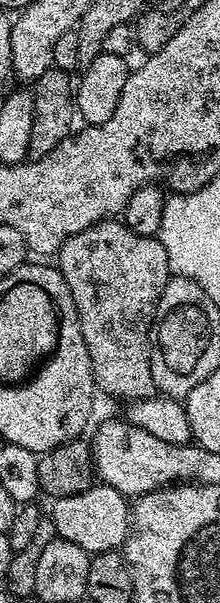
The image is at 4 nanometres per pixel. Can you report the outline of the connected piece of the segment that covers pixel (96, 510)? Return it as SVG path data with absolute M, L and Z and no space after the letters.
M91 485L72 496L62 496L52 503L50 518L56 526L56 534L66 541L74 541L82 550L115 551L123 548L132 529L132 512L129 496L118 493L118 489L103 485Z

